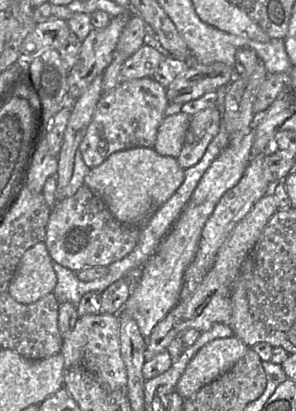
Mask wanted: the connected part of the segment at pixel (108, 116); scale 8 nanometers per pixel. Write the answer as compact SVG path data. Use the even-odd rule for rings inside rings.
M151 77L121 83L102 94L78 148L85 164L93 169L115 152L137 147L153 148L168 106L166 88Z

